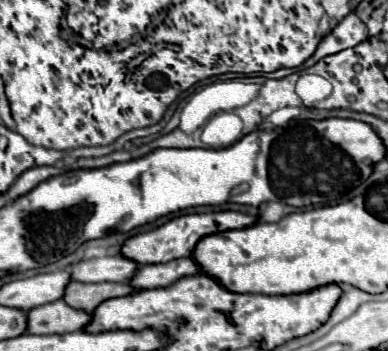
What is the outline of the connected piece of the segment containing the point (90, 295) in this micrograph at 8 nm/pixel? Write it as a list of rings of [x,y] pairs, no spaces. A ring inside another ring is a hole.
[[[68,282],[62,300],[74,310],[92,312],[100,302],[104,302],[108,298],[116,298],[116,296],[126,296],[126,294],[132,294],[132,292],[134,292],[134,288],[130,284]]]

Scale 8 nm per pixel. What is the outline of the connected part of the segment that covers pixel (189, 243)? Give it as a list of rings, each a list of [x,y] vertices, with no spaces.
[[[224,210],[224,212],[204,212],[204,214],[184,214],[178,218],[168,220],[166,224],[150,230],[150,232],[142,232],[136,236],[130,236],[128,240],[122,242],[122,256],[128,260],[134,260],[138,264],[158,264],[158,262],[170,262],[176,258],[184,258],[190,256],[196,242],[208,234],[216,234],[216,232],[224,232],[224,230],[236,230],[236,228],[246,228],[250,224],[254,224],[256,218],[242,214],[242,212],[232,212],[232,210]]]

